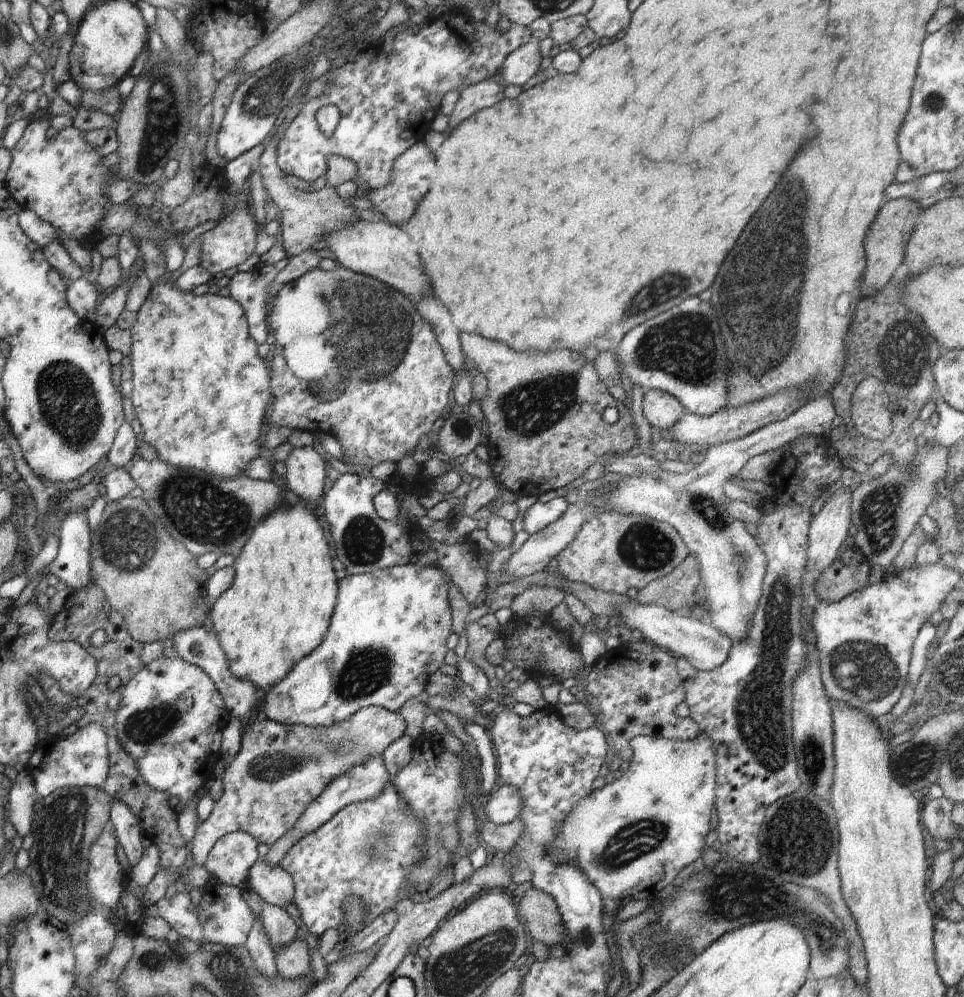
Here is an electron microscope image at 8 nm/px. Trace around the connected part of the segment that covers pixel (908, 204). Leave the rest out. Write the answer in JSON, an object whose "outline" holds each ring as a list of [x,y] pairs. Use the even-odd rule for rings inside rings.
{"outline":[[[905,197],[887,201],[881,206],[865,239],[867,266],[863,275],[863,284],[867,289],[862,290],[864,296],[872,296],[880,291],[905,262],[905,247],[913,234],[914,217],[921,211],[922,208],[915,201]]]}

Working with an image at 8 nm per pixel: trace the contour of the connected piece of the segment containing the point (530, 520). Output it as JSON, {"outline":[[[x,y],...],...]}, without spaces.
{"outline":[[[562,498],[542,504],[538,501],[526,512],[524,516],[524,529],[529,535],[540,533],[547,525],[559,520],[569,508],[569,503]]]}

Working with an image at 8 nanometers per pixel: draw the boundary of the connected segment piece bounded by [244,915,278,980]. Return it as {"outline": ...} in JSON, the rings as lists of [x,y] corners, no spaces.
{"outline":[[[256,915],[244,946],[249,951],[252,960],[254,960],[255,968],[261,974],[268,976],[270,980],[278,977],[274,961],[274,950],[268,936],[265,934],[263,923]]]}

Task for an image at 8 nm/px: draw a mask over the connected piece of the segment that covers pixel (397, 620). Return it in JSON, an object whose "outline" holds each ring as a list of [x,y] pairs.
{"outline":[[[410,563],[373,571],[364,575],[347,575],[339,582],[337,604],[335,605],[335,610],[323,642],[309,656],[300,660],[281,682],[278,682],[276,686],[268,691],[264,702],[259,706],[260,711],[263,711],[269,720],[286,727],[299,725],[313,728],[332,727],[337,723],[348,721],[348,718],[351,718],[357,711],[371,705],[377,705],[398,713],[407,700],[417,698],[417,696],[420,696],[424,692],[432,674],[444,668],[444,658],[448,651],[446,643],[452,633],[453,624],[447,594],[448,587],[446,580],[448,579],[448,576],[445,578],[442,577],[442,572],[438,566],[422,567],[419,564],[414,565]]]}

